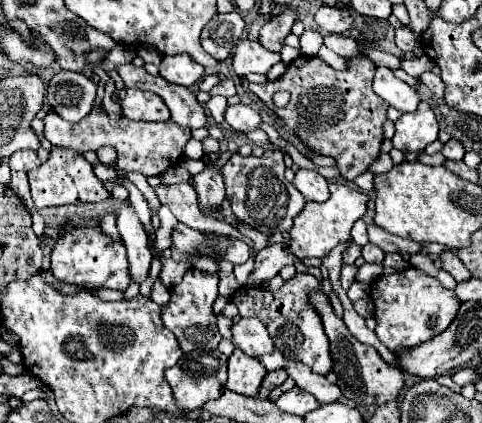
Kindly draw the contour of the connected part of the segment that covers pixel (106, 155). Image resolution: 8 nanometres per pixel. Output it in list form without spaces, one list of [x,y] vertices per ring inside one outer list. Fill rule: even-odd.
[[[100,147],[96,151],[96,155],[102,165],[106,165],[108,169],[114,169],[114,163],[116,163],[116,149],[114,147]]]

